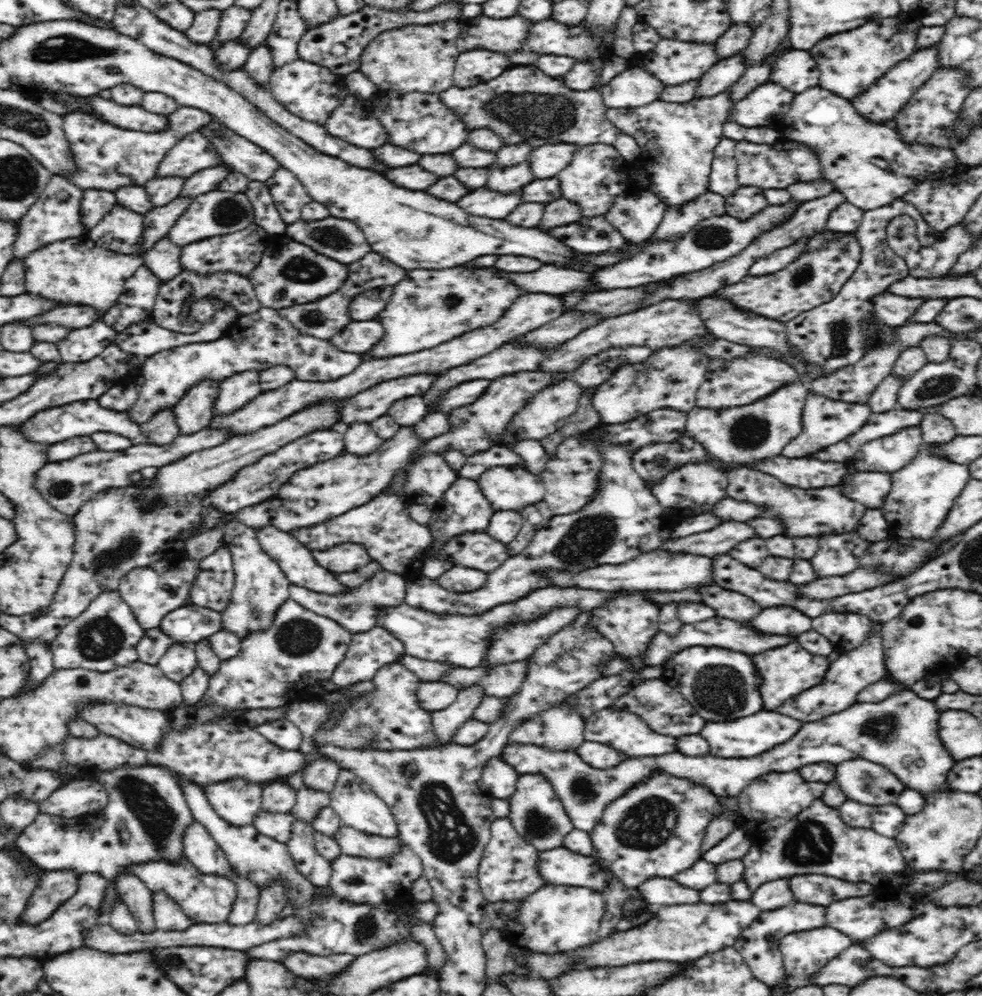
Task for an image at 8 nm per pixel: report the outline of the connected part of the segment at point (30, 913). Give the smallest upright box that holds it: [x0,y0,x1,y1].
[21,871,81,922]

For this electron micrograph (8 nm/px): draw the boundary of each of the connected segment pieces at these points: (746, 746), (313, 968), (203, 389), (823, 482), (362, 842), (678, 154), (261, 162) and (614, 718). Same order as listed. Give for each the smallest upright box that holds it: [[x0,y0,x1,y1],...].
[[702,709,802,758],[282,952,354,980],[173,380,220,435],[752,455,846,490],[334,824,403,858],[608,90,735,207],[198,123,280,183],[583,707,677,758]]

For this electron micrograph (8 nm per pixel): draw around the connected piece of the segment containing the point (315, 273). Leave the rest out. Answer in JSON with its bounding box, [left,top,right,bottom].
[247,235,347,309]

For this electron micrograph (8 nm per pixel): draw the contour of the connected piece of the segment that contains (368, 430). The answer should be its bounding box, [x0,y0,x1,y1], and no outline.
[343,422,385,456]

